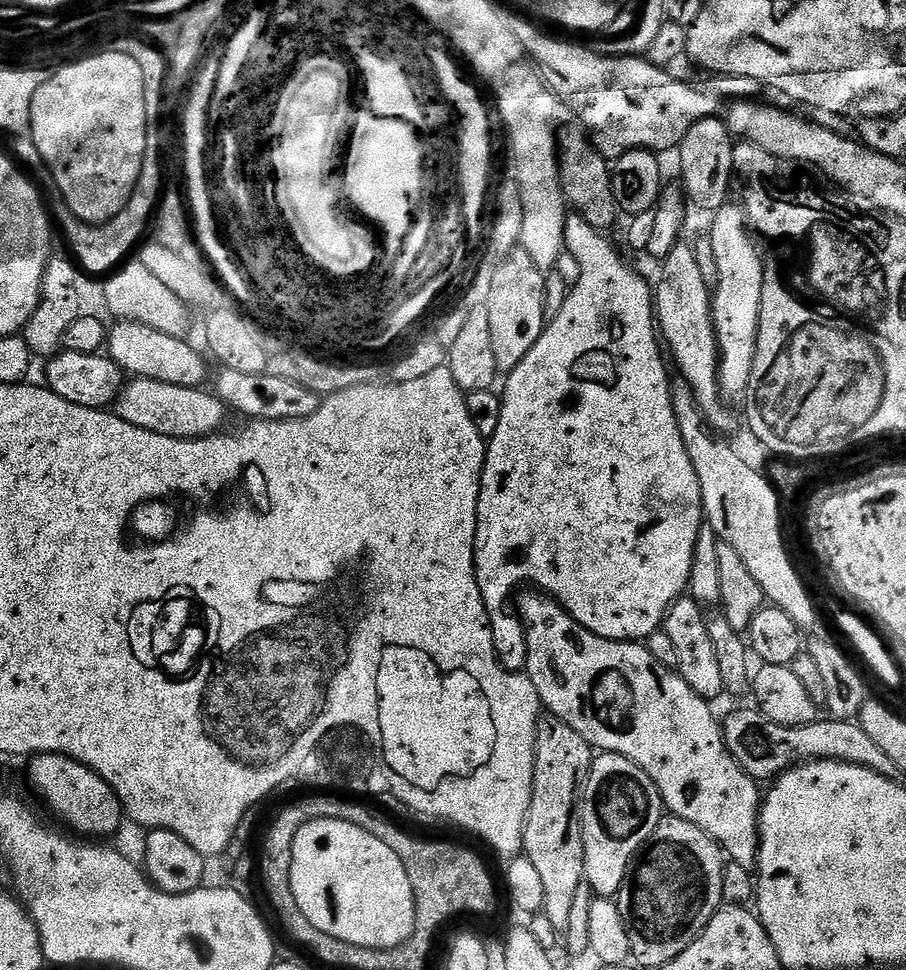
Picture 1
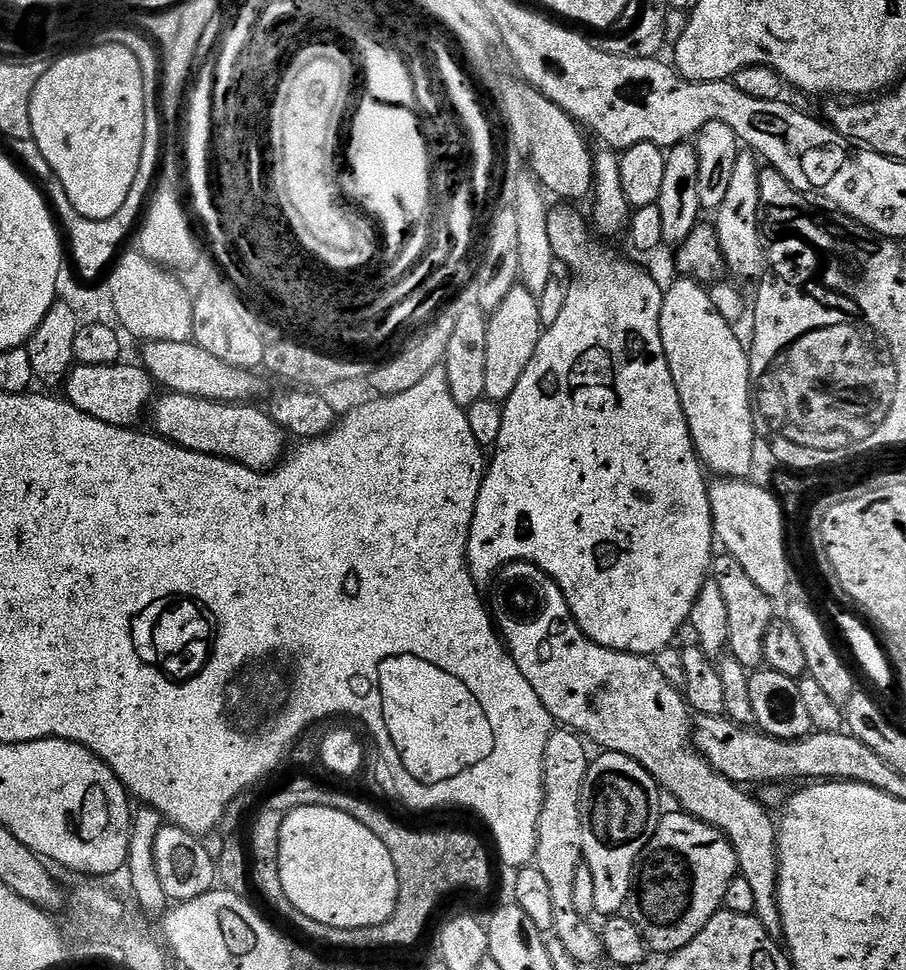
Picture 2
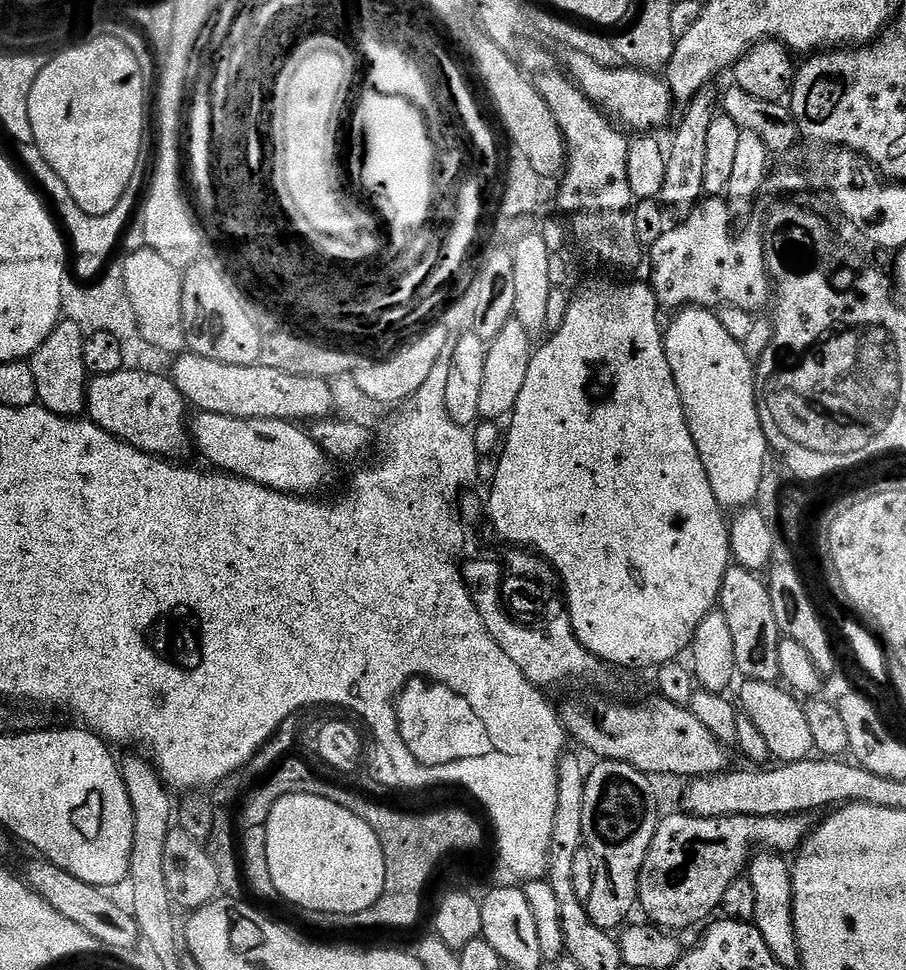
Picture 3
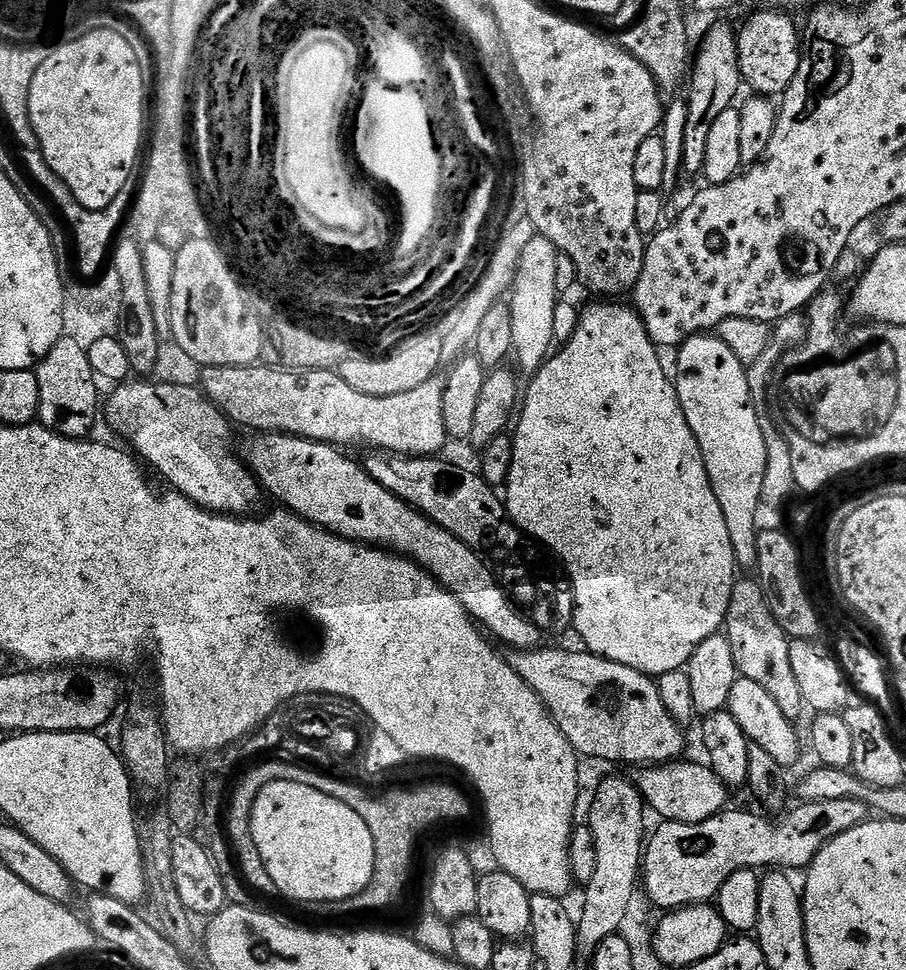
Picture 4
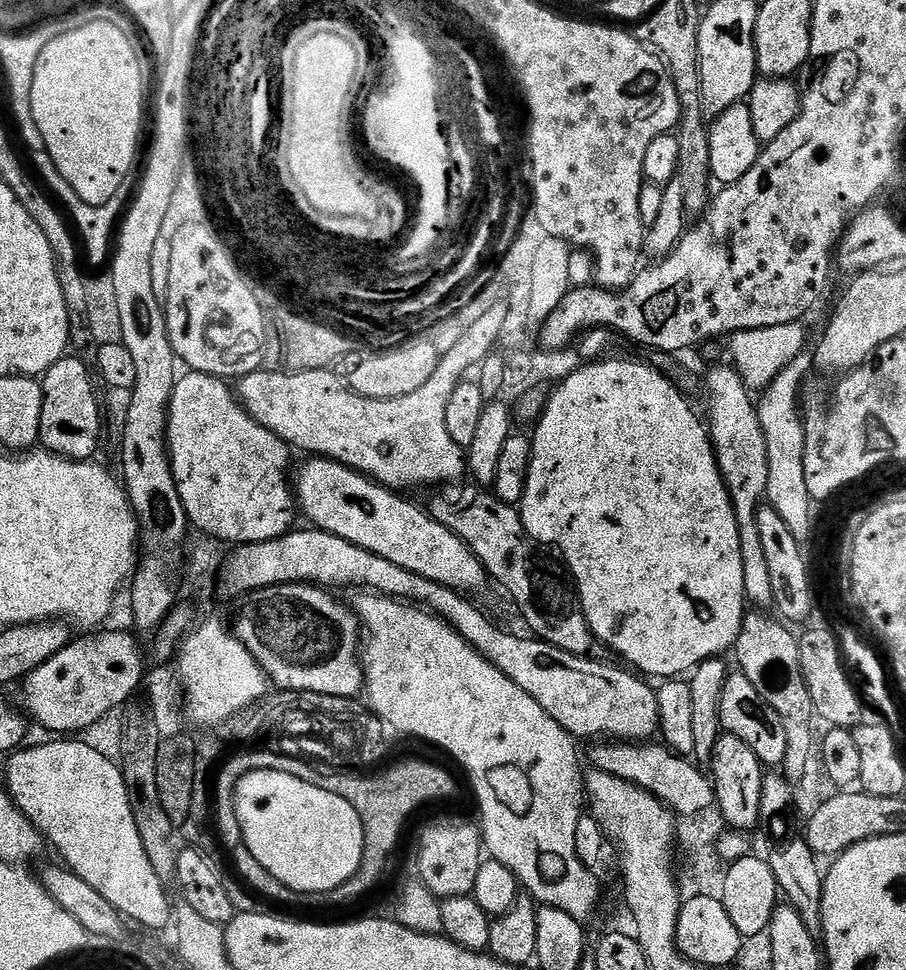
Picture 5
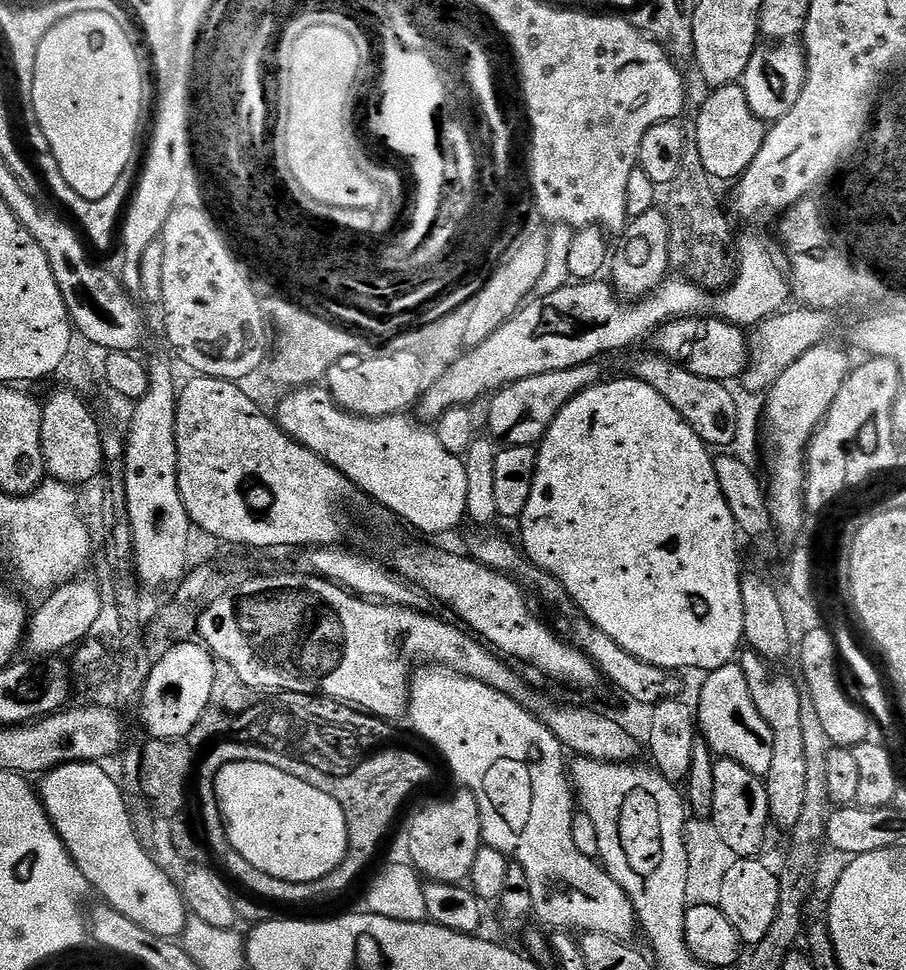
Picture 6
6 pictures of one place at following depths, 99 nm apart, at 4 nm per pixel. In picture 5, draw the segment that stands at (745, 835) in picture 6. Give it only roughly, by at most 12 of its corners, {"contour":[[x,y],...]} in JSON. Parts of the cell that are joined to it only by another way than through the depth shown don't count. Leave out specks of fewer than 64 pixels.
{"contour":[[740,738],[714,742],[714,804],[732,830],[760,823],[765,765]]}

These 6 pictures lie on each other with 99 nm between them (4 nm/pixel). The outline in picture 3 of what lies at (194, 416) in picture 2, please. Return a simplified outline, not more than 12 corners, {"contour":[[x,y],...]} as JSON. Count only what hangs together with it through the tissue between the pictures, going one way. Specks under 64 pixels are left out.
{"contour":[[200,412],[213,469],[311,497],[333,461],[299,423]]}

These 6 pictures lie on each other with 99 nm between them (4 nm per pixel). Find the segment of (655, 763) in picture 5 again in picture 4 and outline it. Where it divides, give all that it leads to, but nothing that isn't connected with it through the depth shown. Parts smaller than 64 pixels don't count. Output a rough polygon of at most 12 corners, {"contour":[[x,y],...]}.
{"contour":[[707,763],[644,766],[634,776],[661,821],[697,824],[729,807]]}

